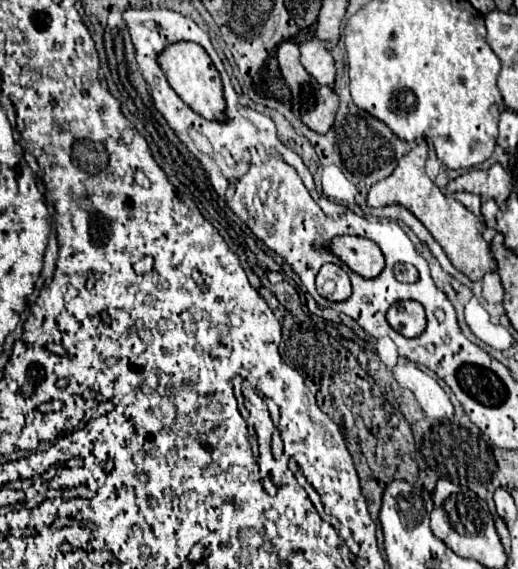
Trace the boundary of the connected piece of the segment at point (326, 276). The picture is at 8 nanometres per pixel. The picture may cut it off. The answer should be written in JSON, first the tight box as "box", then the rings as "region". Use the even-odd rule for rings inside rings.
{"box":[316,264,352,302],"region":[[[324,264],[316,276],[318,294],[330,302],[344,302],[352,296],[352,284],[348,274],[336,264]]]}

